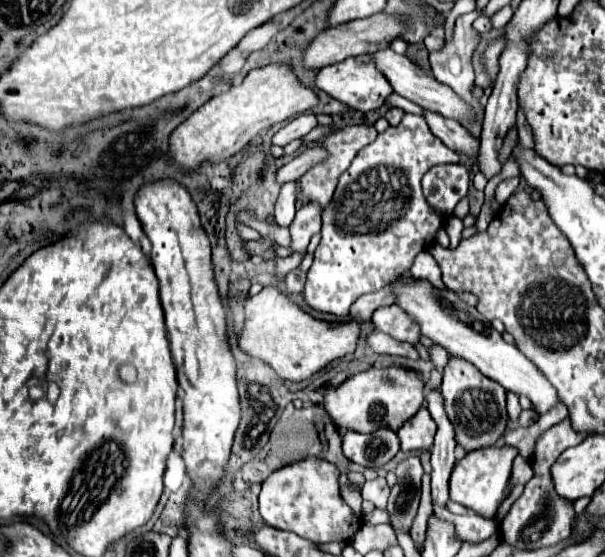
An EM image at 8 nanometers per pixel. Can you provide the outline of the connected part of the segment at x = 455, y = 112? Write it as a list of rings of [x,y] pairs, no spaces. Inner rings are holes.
[[[390,48],[376,50],[372,56],[374,56],[374,62],[376,62],[376,68],[386,76],[386,80],[390,82],[390,86],[394,88],[396,94],[400,94],[400,96],[416,102],[422,108],[428,108],[432,112],[438,112],[438,114],[442,114],[446,118],[452,118],[452,120],[458,120],[458,122],[462,122],[466,118],[468,120],[472,118],[472,110],[470,110],[470,106],[464,100],[460,100],[448,86],[438,84],[438,80],[432,78],[432,74],[424,72],[408,56],[400,56],[394,50],[390,50]]]

